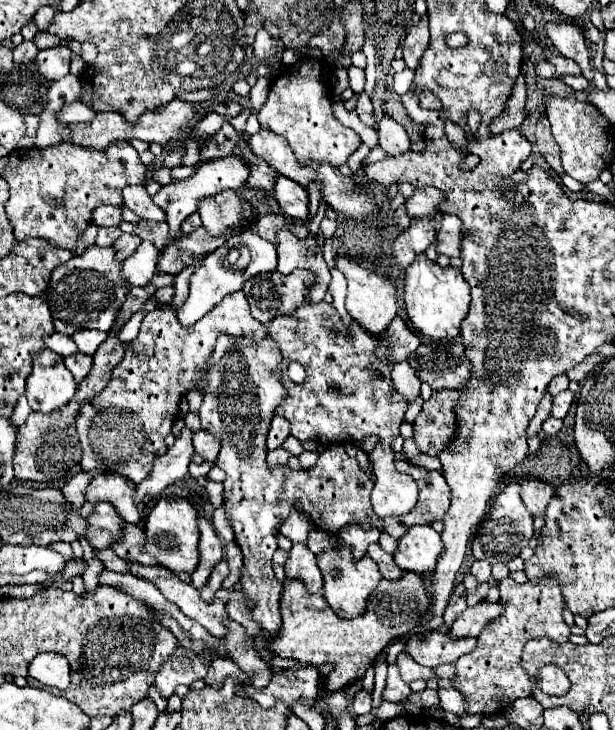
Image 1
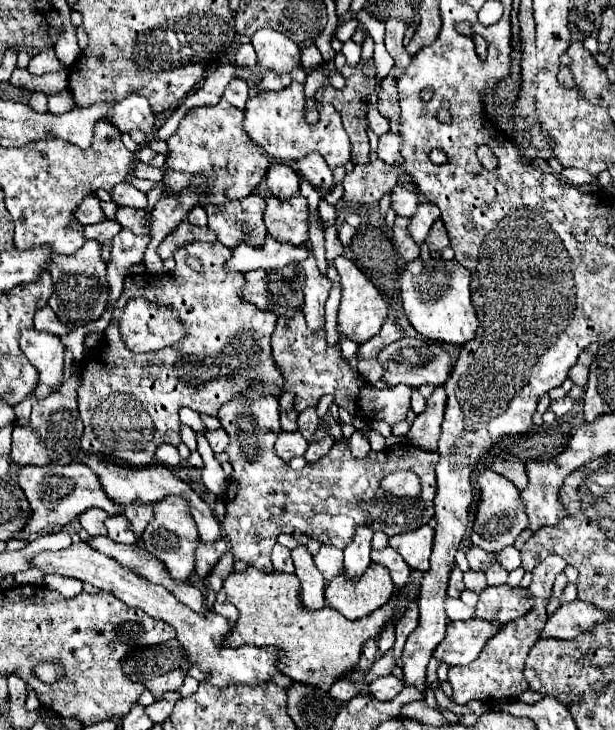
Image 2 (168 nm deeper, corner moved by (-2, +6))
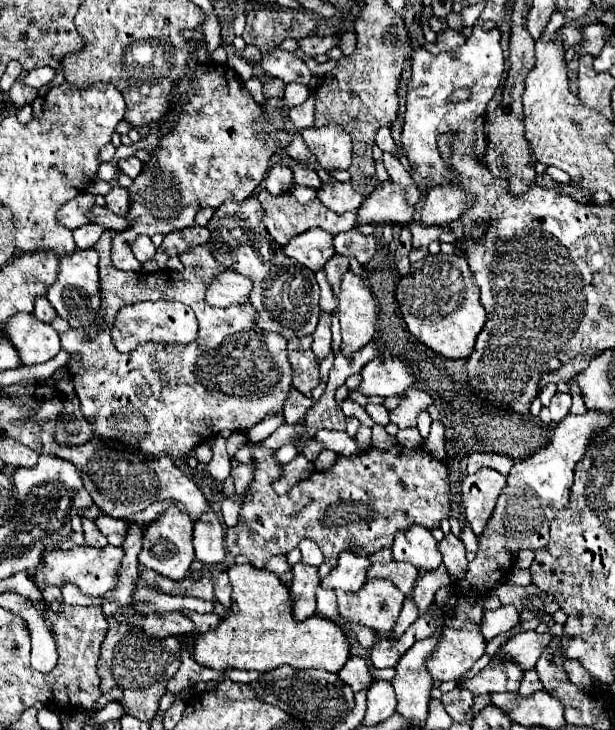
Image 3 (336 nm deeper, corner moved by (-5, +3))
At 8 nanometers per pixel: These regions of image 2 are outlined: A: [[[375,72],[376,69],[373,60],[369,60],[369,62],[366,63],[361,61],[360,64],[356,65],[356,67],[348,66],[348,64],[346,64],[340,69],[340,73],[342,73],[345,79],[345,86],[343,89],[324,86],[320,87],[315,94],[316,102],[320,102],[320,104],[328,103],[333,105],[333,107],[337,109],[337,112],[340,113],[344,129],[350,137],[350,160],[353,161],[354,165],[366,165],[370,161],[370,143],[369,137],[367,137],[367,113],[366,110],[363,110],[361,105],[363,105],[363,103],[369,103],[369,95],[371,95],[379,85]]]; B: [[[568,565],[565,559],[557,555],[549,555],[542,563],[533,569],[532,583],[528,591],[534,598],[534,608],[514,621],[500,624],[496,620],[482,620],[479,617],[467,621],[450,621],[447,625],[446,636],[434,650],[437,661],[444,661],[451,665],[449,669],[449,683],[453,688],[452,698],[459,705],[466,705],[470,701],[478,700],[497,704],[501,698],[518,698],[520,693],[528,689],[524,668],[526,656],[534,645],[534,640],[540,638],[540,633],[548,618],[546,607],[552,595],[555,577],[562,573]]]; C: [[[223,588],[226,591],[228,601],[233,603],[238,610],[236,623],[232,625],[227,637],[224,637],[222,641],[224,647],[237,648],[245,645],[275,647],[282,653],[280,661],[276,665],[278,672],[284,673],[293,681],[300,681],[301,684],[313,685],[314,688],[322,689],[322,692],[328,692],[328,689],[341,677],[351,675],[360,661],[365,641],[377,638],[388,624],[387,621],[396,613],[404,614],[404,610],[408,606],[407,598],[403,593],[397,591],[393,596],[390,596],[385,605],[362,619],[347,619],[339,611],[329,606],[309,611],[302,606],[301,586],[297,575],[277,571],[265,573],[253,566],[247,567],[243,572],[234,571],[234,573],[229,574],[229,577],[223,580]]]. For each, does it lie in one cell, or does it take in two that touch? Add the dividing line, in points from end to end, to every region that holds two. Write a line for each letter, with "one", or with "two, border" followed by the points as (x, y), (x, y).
A: one
B: two, border (502, 625), (485, 643), (472, 661), (466, 665), (451, 666)
C: one

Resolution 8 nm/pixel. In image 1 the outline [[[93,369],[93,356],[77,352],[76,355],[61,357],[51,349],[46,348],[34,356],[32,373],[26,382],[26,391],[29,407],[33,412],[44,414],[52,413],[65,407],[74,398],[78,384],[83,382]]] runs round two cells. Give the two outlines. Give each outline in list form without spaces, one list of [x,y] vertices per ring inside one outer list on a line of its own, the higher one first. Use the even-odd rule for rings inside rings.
[[[46,348],[34,356],[24,395],[33,412],[48,414],[67,406],[77,386],[73,375],[65,368],[64,358]]]
[[[77,352],[74,356],[64,357],[64,365],[73,375],[76,384],[81,384],[93,369],[93,356]]]

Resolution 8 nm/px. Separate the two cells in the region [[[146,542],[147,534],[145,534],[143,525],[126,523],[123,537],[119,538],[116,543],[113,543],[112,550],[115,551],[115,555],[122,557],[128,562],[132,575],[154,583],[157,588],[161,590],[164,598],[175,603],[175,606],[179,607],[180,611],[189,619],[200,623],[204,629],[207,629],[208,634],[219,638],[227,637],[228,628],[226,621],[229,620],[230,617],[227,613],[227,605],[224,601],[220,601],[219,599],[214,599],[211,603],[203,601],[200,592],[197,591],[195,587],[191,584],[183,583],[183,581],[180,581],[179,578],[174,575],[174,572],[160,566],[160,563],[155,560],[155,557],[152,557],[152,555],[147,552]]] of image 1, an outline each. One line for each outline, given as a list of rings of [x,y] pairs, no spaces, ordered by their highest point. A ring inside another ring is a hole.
[[[126,523],[123,537],[113,543],[112,550],[115,555],[126,561],[150,567],[160,567],[160,563],[147,552],[147,534],[143,525]]]
[[[131,561],[127,562],[132,575],[154,583],[161,590],[164,598],[175,603],[175,606],[179,607],[189,619],[200,623],[204,629],[207,629],[208,634],[219,638],[227,637],[226,621],[230,617],[224,601],[219,599],[214,599],[211,603],[203,601],[200,592],[195,587],[183,583],[174,575],[174,572],[165,567],[150,567]]]

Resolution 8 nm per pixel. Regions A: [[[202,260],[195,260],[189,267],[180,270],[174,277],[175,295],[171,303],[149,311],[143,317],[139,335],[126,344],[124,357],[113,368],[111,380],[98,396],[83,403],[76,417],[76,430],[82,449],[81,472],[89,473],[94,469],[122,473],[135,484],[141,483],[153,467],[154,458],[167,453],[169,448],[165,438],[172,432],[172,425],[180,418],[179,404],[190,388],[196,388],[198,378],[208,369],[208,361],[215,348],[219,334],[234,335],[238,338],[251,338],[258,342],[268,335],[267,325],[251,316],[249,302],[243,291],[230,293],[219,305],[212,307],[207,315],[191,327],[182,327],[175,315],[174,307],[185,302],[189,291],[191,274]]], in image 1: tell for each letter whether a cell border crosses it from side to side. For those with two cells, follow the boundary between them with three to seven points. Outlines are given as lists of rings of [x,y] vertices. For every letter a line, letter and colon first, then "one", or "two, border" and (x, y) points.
A: one

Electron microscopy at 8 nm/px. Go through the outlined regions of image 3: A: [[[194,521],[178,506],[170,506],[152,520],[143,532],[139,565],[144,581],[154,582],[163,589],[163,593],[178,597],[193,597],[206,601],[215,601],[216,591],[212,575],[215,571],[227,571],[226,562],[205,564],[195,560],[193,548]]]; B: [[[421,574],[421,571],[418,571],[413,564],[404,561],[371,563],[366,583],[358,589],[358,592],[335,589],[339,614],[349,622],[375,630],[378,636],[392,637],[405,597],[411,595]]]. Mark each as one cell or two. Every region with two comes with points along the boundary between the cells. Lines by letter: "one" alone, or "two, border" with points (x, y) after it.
A: two, border (194, 559), (186, 574), (177, 580), (165, 577), (149, 568), (142, 568)
B: two, border (367, 579), (371, 577), (387, 577), (406, 595)

